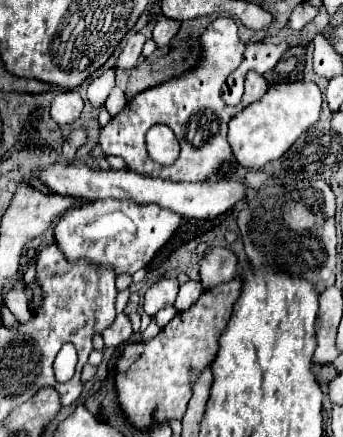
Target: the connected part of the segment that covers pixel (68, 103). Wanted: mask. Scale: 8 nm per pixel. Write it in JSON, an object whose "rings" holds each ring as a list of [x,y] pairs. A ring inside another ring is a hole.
{"rings":[[[75,91],[61,93],[51,103],[51,117],[55,123],[59,123],[59,127],[75,123],[79,119],[81,111],[83,111],[83,99]]]}

